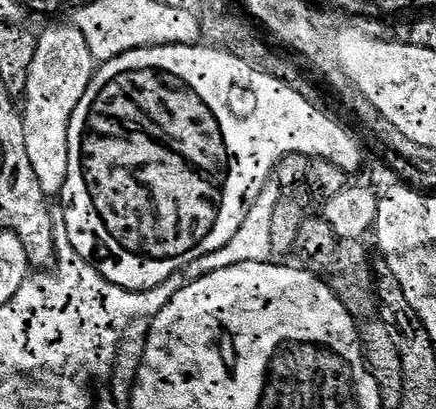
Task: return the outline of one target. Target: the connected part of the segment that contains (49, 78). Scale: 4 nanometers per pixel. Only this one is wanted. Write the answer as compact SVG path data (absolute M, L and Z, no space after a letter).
M75 24L56 25L36 38L36 50L33 62L28 69L28 78L22 98L22 116L24 118L24 134L26 135L26 155L30 155L30 163L34 167L34 175L38 175L38 183L42 187L45 198L52 199L64 186L68 170L68 128L70 119L82 99L86 95L86 87L92 82L94 58L82 31Z

